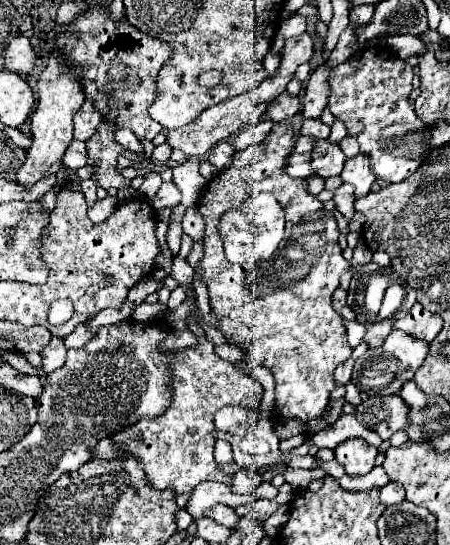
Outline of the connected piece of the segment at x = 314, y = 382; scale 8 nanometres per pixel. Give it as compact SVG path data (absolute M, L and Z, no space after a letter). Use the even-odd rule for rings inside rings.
M274 123L274 127L264 141L246 147L244 151L236 151L232 157L232 165L220 171L204 191L198 211L204 217L206 233L204 233L204 257L200 259L200 275L208 283L210 305L220 319L220 327L226 339L234 343L246 345L246 363L250 367L264 365L274 373L276 379L276 413L280 417L296 417L300 421L308 421L312 417L320 417L330 401L330 391L336 387L332 377L338 363L346 361L352 353L352 347L346 341L346 331L342 317L332 309L332 293L338 289L340 275L350 267L342 257L342 249L338 245L338 225L332 213L324 211L322 203L306 191L306 181L293 178L282 173L284 161L288 153L293 151L297 138L292 131L292 123ZM254 193L272 193L278 205L284 209L284 237L282 245L274 251L274 257L258 263L252 271L246 271L242 265L232 265L226 261L222 251L222 241L218 237L216 223L220 213L244 203Z

